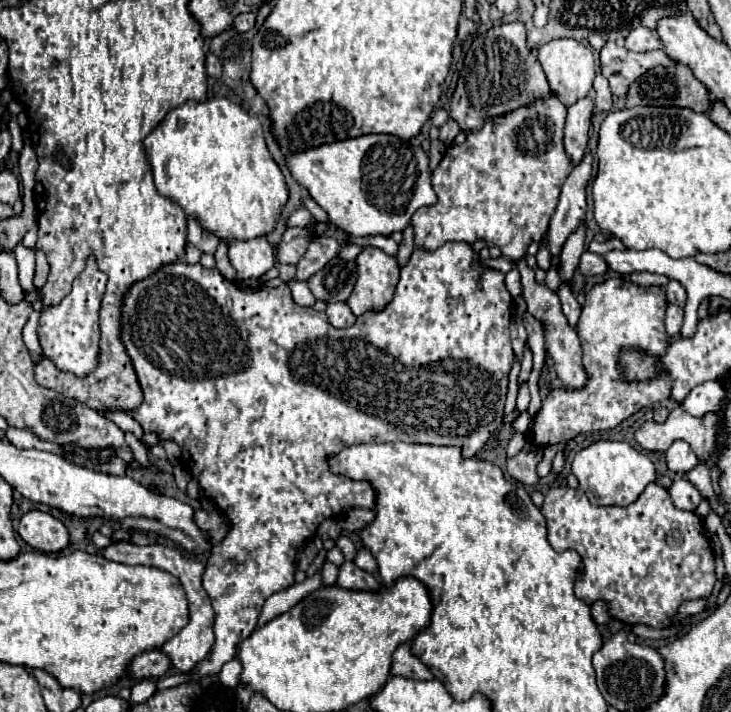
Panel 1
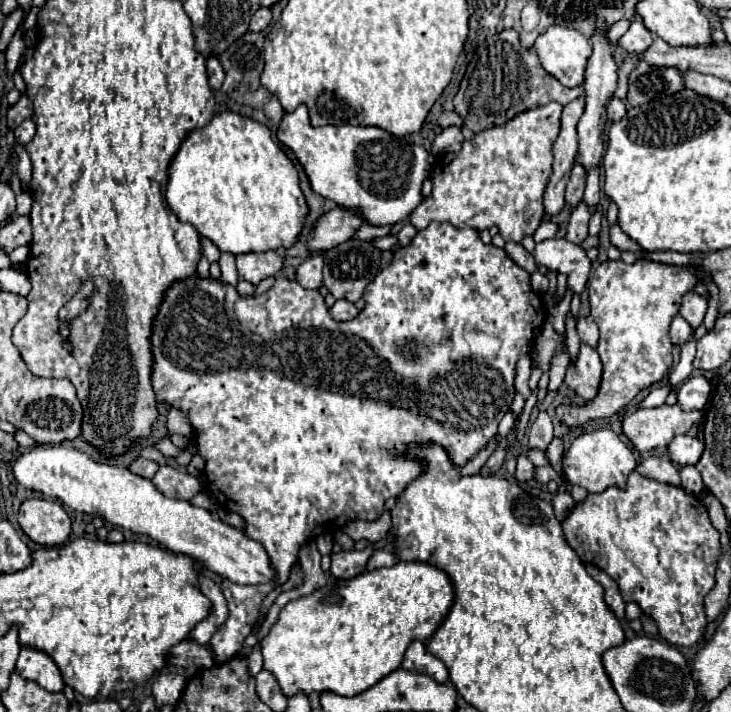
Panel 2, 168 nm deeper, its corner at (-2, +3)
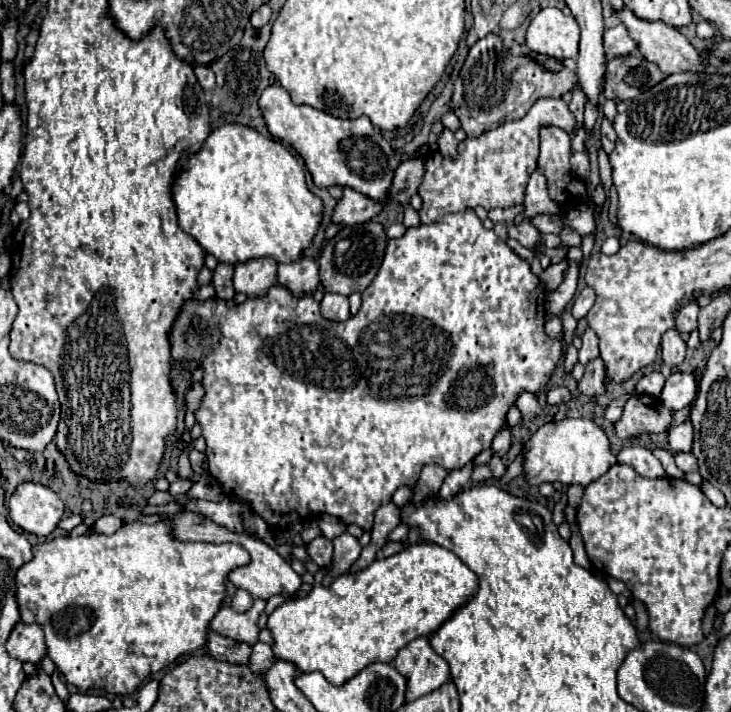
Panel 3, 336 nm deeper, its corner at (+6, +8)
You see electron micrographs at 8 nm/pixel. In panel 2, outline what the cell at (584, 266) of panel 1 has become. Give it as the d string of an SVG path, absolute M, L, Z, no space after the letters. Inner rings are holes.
M548 239L548 241L536 243L534 259L536 259L536 263L540 263L548 269L566 273L568 287L572 291L578 293L578 289L586 287L592 263L580 245L570 243L566 239Z

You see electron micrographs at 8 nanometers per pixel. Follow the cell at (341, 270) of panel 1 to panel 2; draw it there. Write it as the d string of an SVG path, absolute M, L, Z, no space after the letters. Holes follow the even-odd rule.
M348 239L346 243L324 253L324 287L336 299L348 299L352 303L358 301L366 285L378 275L378 271L380 271L380 251L372 247L372 243L368 241Z

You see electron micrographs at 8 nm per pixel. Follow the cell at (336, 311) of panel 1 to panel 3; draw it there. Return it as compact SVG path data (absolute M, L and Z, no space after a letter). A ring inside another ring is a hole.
M326 292L322 302L320 302L320 310L322 310L322 316L326 320L332 320L332 322L344 322L344 320L350 318L348 298L340 296L340 294Z

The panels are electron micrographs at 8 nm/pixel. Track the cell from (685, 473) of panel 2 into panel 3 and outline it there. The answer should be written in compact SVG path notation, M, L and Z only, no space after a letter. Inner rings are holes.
M680 452L680 454L676 454L676 466L682 472L696 472L698 470L698 460L692 452Z

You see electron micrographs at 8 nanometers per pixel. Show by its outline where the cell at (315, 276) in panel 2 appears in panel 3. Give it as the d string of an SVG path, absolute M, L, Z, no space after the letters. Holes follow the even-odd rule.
M302 258L298 262L278 264L278 284L288 288L296 298L312 294L320 284L318 262Z

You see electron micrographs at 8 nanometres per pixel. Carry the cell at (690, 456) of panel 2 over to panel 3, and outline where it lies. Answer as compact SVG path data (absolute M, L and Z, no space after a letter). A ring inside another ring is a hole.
M690 420L672 426L670 436L668 436L668 444L672 452L690 452L692 448L692 424Z

